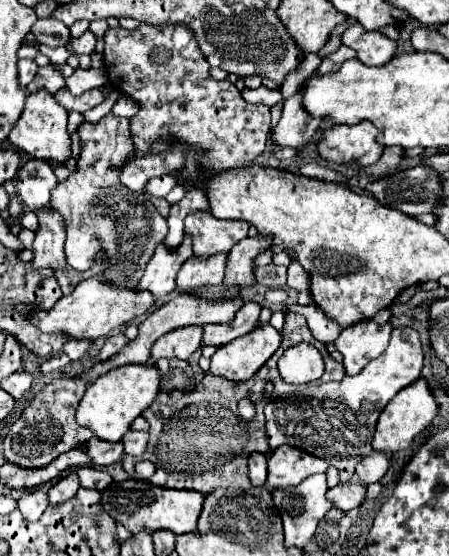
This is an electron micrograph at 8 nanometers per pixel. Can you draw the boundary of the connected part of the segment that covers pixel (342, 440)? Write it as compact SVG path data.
M410 327L394 329L386 351L378 359L372 359L358 375L344 375L344 379L336 381L336 383L292 387L284 397L268 401L268 405L264 407L266 437L268 437L268 443L270 443L270 449L266 451L266 457L270 457L274 453L274 449L278 449L280 445L292 445L292 447L298 447L298 449L314 455L314 457L326 459L330 465L334 465L340 473L340 483L350 481L352 475L354 475L356 463L372 451L370 443L372 443L374 427L376 427L376 421L378 421L382 409L388 405L388 401L400 389L408 387L410 383L414 383L420 377L422 363L424 363L424 351L422 351L422 343L420 343L418 333Z

